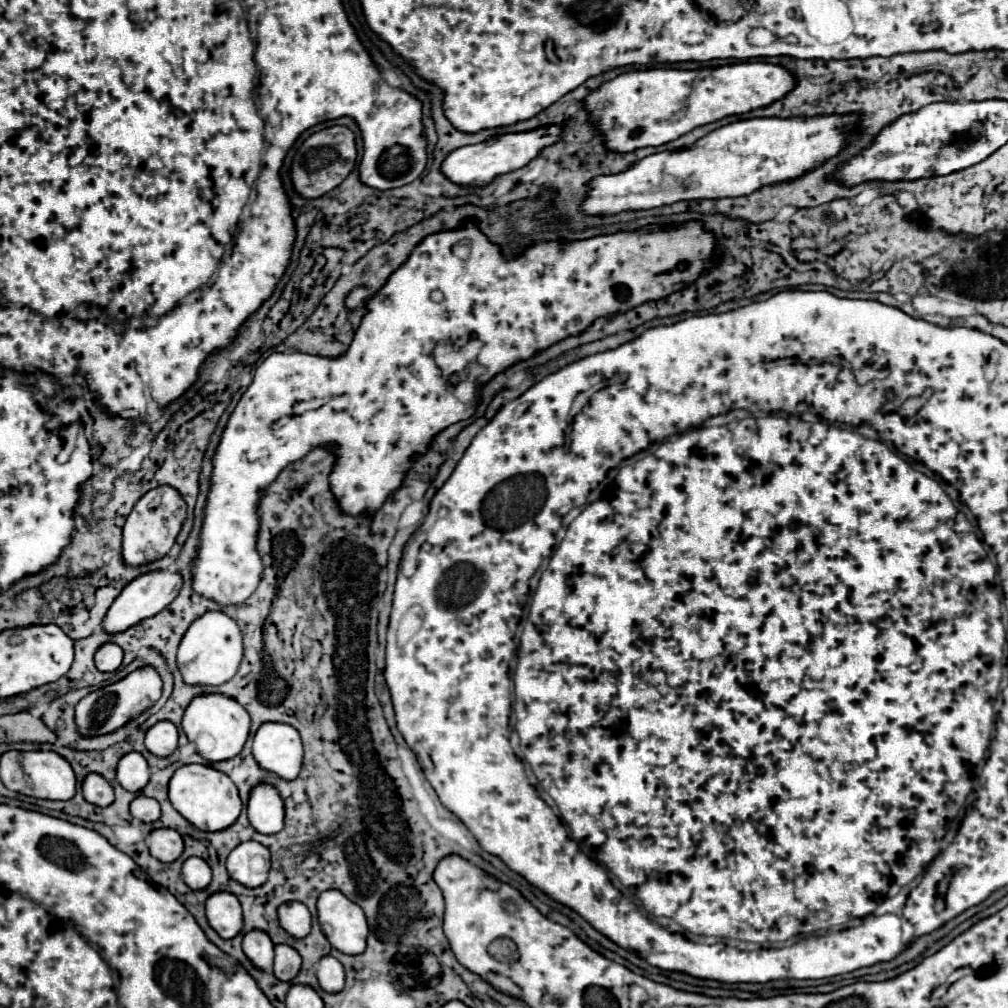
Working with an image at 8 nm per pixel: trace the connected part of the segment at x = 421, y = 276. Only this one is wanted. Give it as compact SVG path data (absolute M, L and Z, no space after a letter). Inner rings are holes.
M691 221L691 223L687 223L684 226L680 226L677 228L672 227L660 227L658 225L649 225L646 226L645 229L639 229L639 231L619 231L619 233L615 233L615 235L599 235L599 237L593 237L593 239L585 239L585 241L573 241L573 243L559 243L559 241L547 241L547 243L537 243L537 245L533 245L533 247L529 247L527 251L525 251L525 255L521 255L521 257L515 257L515 259L505 259L503 255L501 255L501 249L497 247L497 245L493 245L477 227L475 227L475 223L467 223L465 225L465 231L441 231L441 235L429 235L429 237L425 237L419 245L417 245L417 251L413 251L411 253L411 257L409 257L409 263L405 263L405 267L401 267L401 271L395 271L391 277L389 277L389 283L385 283L383 287L381 287L381 291L369 301L369 313L365 315L365 319L361 321L361 325L359 325L359 329L357 329L357 335L355 335L355 339L353 339L353 343L351 343L351 347L349 347L349 351L345 353L345 355L341 355L341 359L325 359L325 357L319 357L319 355L311 355L311 353L303 353L303 351L287 351L287 353L271 353L257 369L255 369L255 375L253 375L253 381L251 381L251 385L247 387L247 391L243 393L243 397L239 399L239 403L237 403L237 407L235 407L235 411L229 415L229 421L227 421L227 425L225 425L225 429L223 429L223 433L221 433L221 441L219 441L219 445L217 445L217 449L215 449L215 455L213 455L213 473L211 473L211 487L209 487L209 493L207 493L207 503L205 503L205 509L203 509L203 525L201 525L201 531L199 531L199 543L197 543L197 551L195 551L195 557L191 559L191 587L193 587L193 591L197 593L197 595L201 595L201 597L205 597L205 599L209 599L209 601L215 601L215 603L219 603L219 605L239 605L239 603L243 603L247 597L251 597L251 593L257 589L257 585L259 585L259 579L261 579L261 573L263 573L263 561L261 561L261 557L259 557L259 551L257 551L257 535L259 535L259 525L261 525L261 519L259 519L259 503L261 503L261 499L265 497L265 489L277 479L277 475L283 471L283 467L285 465L289 465L289 463L293 463L293 461L299 461L299 459L303 459L313 447L317 447L317 443L337 443L339 447L341 447L341 459L339 459L339 463L337 463L337 467L333 469L333 475L329 477L329 483L331 483L331 487L333 487L333 495L337 495L337 499L341 499L341 507L345 507L345 511L349 511L349 515L359 515L361 511L375 511L377 507L381 507L383 503L385 503L385 499L401 485L401 475L405 475L405 471L409 471L409 455L413 455L413 451L421 451L421 447L425 447L425 443L429 443L429 439L433 439L433 435L437 435L437 431L443 431L446 427L449 425L452 425L453 423L457 423L457 421L461 421L461 419L469 419L471 417L471 411L469 411L469 407L465 405L465 403L469 403L471 407L475 407L475 403L477 403L477 383L481 383L479 381L479 375L477 375L477 363L481 363L485 369L487 369L487 373L485 375L489 375L489 379L495 375L495 373L499 373L499 371L503 371L505 367L509 367L509 365L513 365L513 363L517 363L517 361L523 361L523 359L529 359L531 355L535 355L535 351L541 351L541 349L545 349L545 347L549 347L549 345L553 345L553 343L557 343L557 339L565 339L565 335L577 335L577 331L581 331L581 327L585 327L585 323L593 323L593 315L609 315L609 311L627 311L629 307L637 307L637 303L641 303L641 299L661 299L661 295L669 295L669 291L673 291L673 287L677 287L677 285L681 285L681 283L689 283L691 279L693 279L693 275L697 275L695 271L697 271L697 267L705 267L705 263L709 263L707 259L703 259L705 255L711 255L711 251L713 251L713 247L715 247L715 237L713 237L713 233L707 233L707 231L703 231L703 227L701 227L701 223L697 223L697 221ZM469 241L468 247L454 247L458 245L460 242ZM679 261L687 261L689 263L689 267L685 269L685 271L677 271L677 263ZM469 337L477 337L479 341L483 341L483 347L481 347L481 343L477 341L477 339L471 339L469 343L467 343L467 339ZM455 373L467 373L467 379L465 381L461 381L459 385L453 385L453 389L457 391L457 395L465 401L465 403L461 403L457 397L455 397L455 393L451 393L451 401L449 401L449 393L447 392L447 381L451 379L451 375L455 375ZM313 397L325 397L327 401L319 407L319 409L315 409L315 411L307 411L307 413L303 413L303 415L293 415L293 419L285 425L285 427L281 427L281 429L271 429L271 423L275 421L275 419L279 419L281 415L291 415L291 409L293 409L293 405L297 403L297 401L307 401L307 399L313 399Z

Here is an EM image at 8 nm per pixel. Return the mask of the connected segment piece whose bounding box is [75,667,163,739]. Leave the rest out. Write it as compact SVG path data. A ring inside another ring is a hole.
M143 667L121 679L119 683L101 687L87 697L83 697L77 707L75 707L75 725L81 737L97 737L97 735L107 735L123 727L125 723L137 719L145 709L153 707L157 699L161 697L161 677L157 675L155 669Z

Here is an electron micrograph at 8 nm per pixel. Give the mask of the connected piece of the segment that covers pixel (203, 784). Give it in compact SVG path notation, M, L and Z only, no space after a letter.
M209 765L179 767L169 781L169 801L193 827L201 831L211 831L211 833L231 827L237 821L243 807L233 781L225 773Z

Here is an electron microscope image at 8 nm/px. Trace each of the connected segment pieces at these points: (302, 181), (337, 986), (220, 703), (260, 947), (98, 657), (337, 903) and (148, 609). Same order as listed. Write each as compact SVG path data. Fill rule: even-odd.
M335 125L323 131L317 131L303 141L303 145L297 149L293 157L293 163L291 163L293 189L305 199L317 199L327 191L335 189L349 175L349 171L355 165L355 159L357 159L355 135L347 127Z
M327 955L325 959L319 961L317 979L319 979L321 989L327 993L339 993L345 987L345 971L343 971L341 963L331 955Z
M217 693L201 695L195 697L185 709L183 731L205 761L209 763L227 761L241 753L249 737L249 713L235 699L229 699L225 695L217 695Z
M249 931L243 937L243 953L261 971L273 967L273 941L263 931Z
M105 643L97 653L95 653L95 665L103 673L115 671L123 661L123 649L117 647L115 643Z
M325 891L317 901L319 925L329 943L347 955L361 955L367 947L367 919L361 907L341 891Z
M153 571L153 573L145 573L145 575L137 577L133 583L129 583L121 591L121 595L109 607L109 611L107 611L107 615L105 615L103 623L101 623L101 631L107 631L107 633L123 633L127 629L135 627L143 619L153 617L159 611L163 611L177 597L177 591L179 589L181 589L181 575L179 573Z

